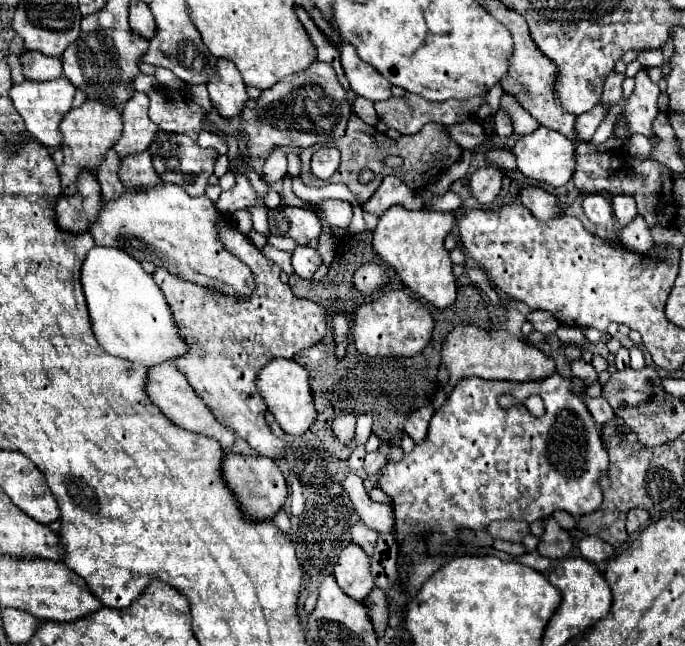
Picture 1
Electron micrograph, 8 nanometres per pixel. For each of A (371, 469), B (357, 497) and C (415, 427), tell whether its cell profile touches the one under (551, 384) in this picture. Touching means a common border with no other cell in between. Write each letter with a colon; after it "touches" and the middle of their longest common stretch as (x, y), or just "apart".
A: touches (381, 470)
B: touches (394, 519)
C: touches (427, 429)

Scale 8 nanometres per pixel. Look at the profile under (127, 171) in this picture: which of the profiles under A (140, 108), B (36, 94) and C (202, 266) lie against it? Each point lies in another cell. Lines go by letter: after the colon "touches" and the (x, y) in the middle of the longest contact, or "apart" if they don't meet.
A: touches (134, 153)
B: apart
C: touches (143, 187)

